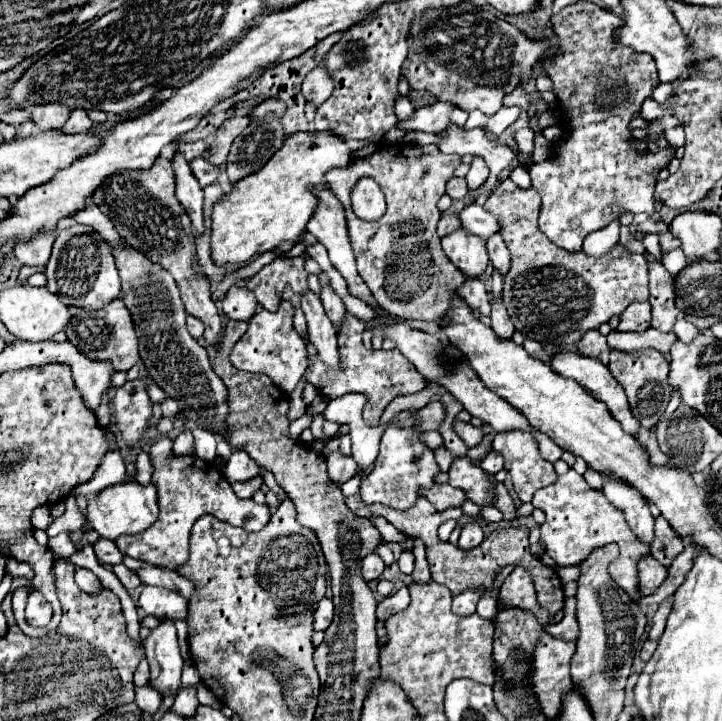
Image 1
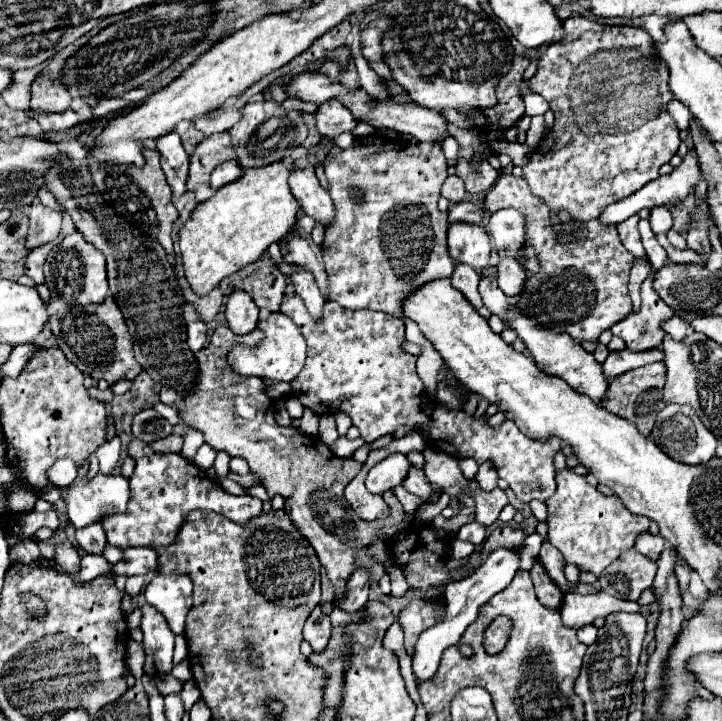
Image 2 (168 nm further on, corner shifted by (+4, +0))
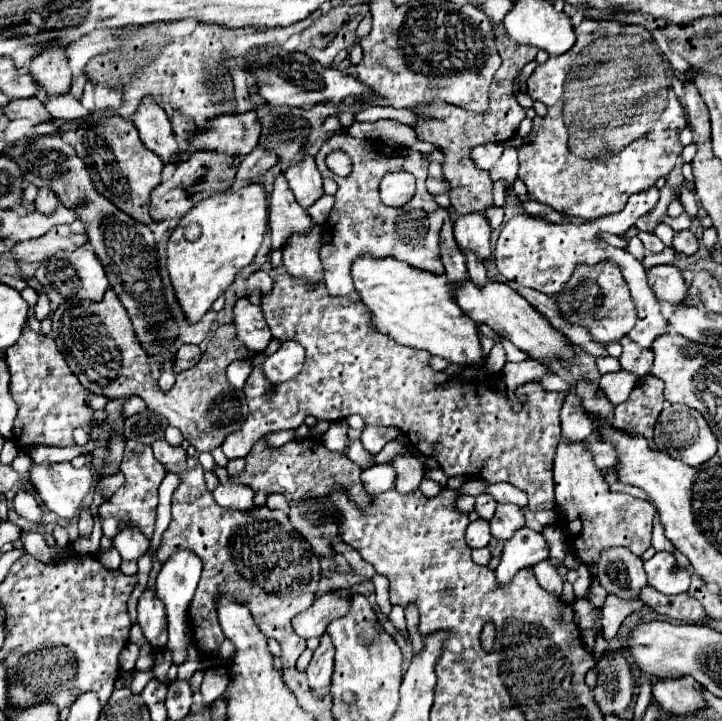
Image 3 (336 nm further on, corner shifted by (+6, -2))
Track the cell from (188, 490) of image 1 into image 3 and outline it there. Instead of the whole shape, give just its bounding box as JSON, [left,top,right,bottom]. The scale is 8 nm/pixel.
[99,440,167,538]

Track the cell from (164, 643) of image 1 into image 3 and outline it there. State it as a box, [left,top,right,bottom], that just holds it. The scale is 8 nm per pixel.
[137,590,165,646]

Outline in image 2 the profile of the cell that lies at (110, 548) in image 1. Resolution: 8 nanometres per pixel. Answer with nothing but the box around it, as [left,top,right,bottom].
[77,524,107,554]

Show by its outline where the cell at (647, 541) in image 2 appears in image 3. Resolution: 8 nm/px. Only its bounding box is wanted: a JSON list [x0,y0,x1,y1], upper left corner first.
[645,552,691,594]

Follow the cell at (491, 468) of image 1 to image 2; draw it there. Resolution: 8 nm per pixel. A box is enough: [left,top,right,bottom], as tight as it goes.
[477,462,497,492]

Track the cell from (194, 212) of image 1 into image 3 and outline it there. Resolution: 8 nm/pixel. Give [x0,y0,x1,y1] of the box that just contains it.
[133,96,179,164]

